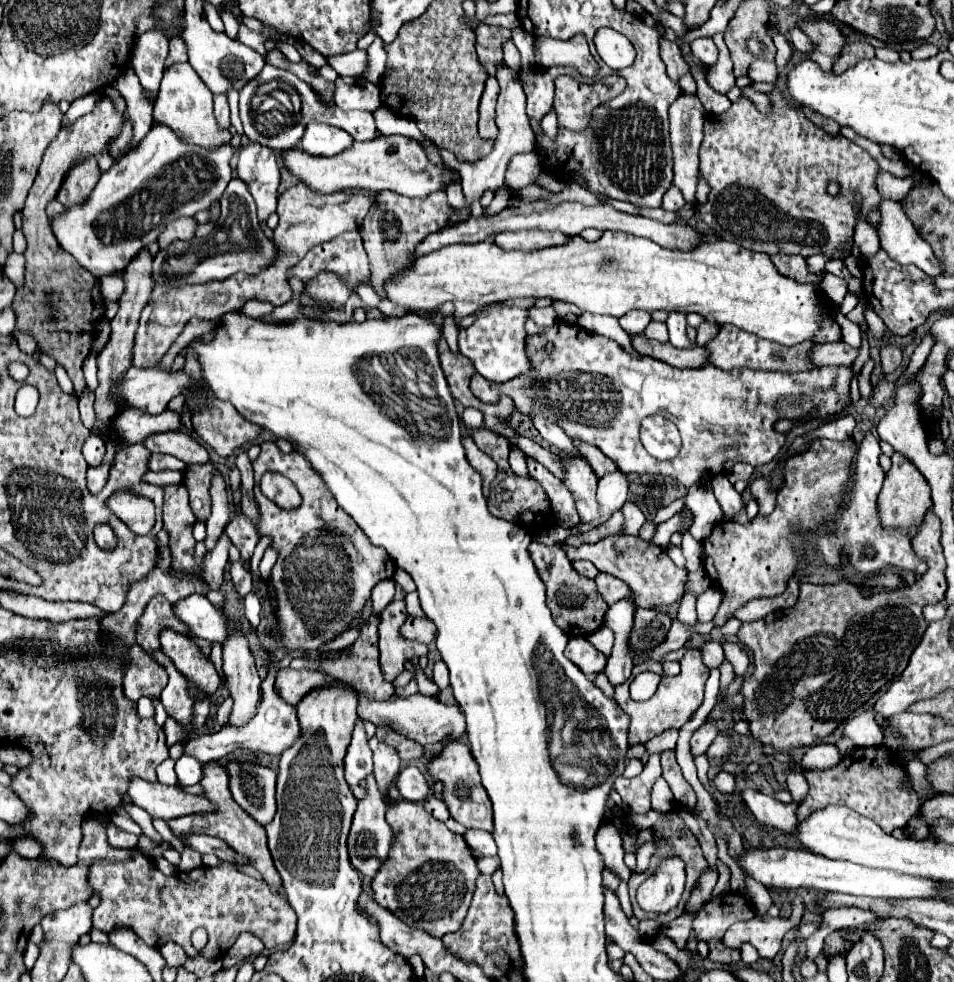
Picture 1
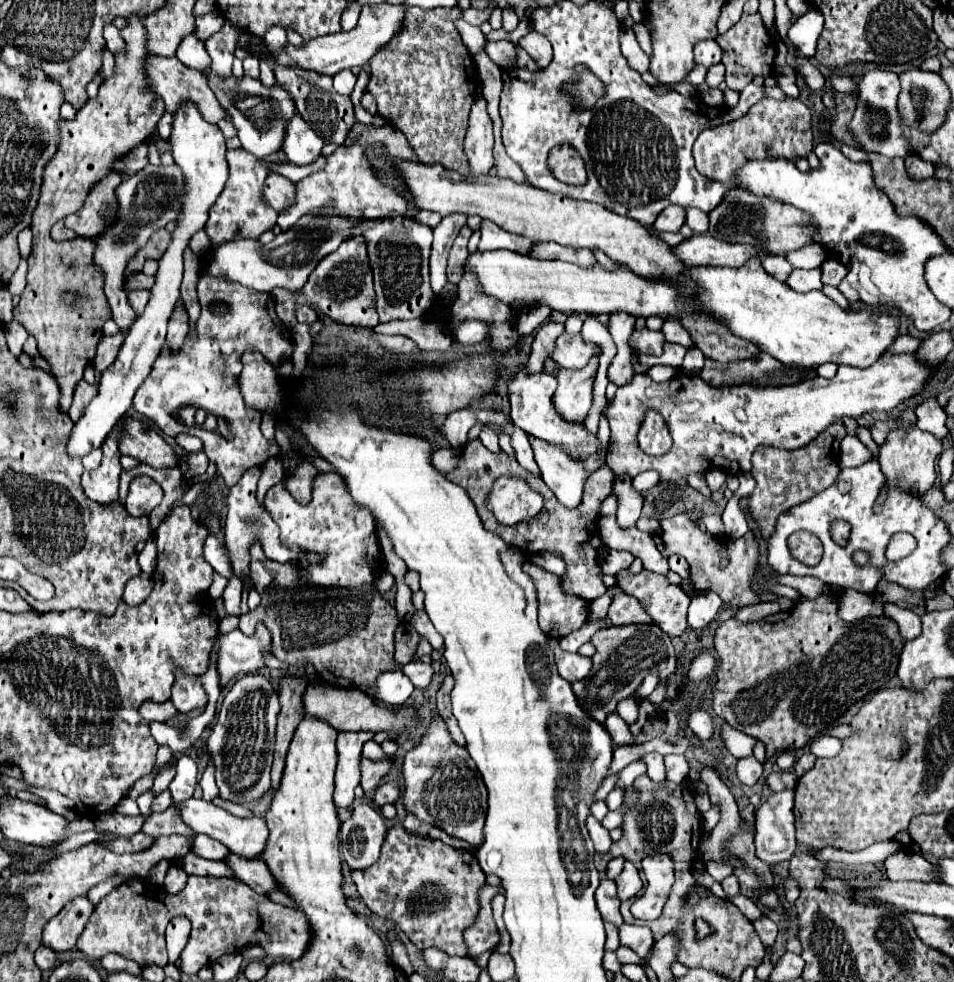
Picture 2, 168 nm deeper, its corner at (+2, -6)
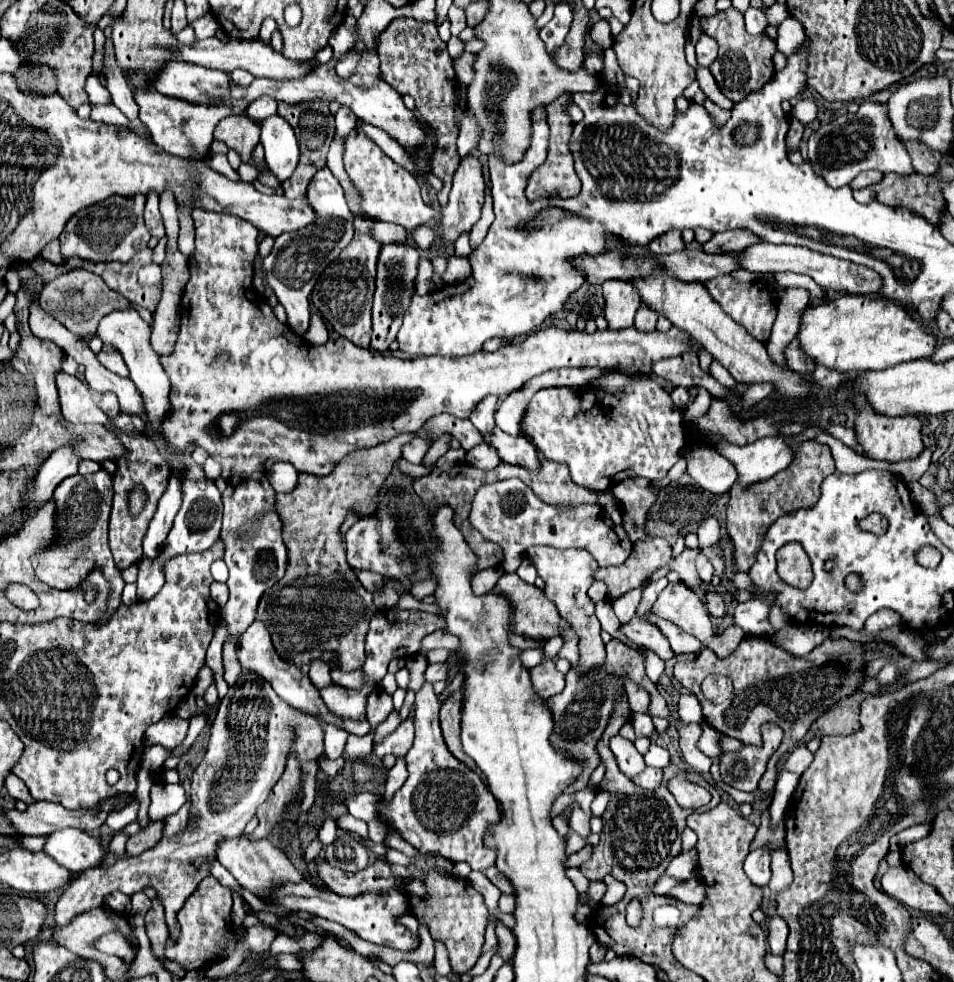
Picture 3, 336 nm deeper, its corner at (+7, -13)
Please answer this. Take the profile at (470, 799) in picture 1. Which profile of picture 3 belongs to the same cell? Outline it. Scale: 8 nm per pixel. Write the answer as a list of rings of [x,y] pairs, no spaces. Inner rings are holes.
[[[425,683],[415,693],[415,743],[405,757],[409,779],[391,801],[379,801],[377,813],[381,823],[393,825],[419,853],[441,855],[453,863],[465,861],[473,871],[485,871],[493,865],[497,853],[485,847],[483,837],[485,829],[499,821],[499,807],[481,777],[459,763],[445,747],[439,727],[439,707],[433,685]]]

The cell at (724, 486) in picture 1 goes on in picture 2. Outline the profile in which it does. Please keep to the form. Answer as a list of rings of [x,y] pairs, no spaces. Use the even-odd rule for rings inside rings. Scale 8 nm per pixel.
[[[710,470],[706,474],[706,482],[708,482],[708,488],[714,492],[714,490],[718,490],[726,482],[726,474],[722,470]]]

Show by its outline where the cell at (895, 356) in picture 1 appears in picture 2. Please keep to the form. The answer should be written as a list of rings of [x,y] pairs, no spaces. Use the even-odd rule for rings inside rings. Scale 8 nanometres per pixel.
[[[906,334],[906,336],[898,336],[896,342],[892,342],[890,350],[886,350],[886,354],[902,354],[902,352],[904,354],[908,354],[908,352],[914,354],[918,350],[918,346],[920,346],[920,340],[910,336],[910,334]]]

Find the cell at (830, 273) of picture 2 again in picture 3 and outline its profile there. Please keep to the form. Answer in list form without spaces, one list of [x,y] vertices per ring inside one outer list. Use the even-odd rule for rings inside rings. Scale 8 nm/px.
[[[755,243],[747,247],[747,251],[737,253],[741,257],[741,267],[753,273],[777,273],[777,271],[793,271],[809,275],[817,285],[823,289],[833,289],[847,295],[869,295],[881,289],[881,277],[863,265],[853,265],[849,261],[841,261],[837,257],[829,257],[823,253],[813,253],[805,247],[791,247],[791,245],[773,245],[773,243]]]

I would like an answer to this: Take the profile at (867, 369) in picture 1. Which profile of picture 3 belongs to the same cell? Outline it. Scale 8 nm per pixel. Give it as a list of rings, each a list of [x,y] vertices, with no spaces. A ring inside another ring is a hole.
[[[841,295],[835,301],[829,301],[819,307],[807,307],[801,315],[799,329],[801,349],[817,361],[817,365],[825,365],[845,373],[861,373],[861,371],[879,371],[903,361],[931,357],[935,353],[937,337],[915,317],[909,315],[905,305],[885,299],[871,299],[867,295]]]

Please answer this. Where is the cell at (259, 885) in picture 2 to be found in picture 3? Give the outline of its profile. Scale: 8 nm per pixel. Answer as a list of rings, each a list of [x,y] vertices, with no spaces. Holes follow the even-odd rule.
[[[303,879],[299,885],[291,885],[291,883],[281,885],[273,901],[295,913],[309,911],[309,913],[315,913],[317,917],[325,917],[329,921],[341,923],[343,927],[351,929],[353,933],[357,933],[361,939],[369,943],[377,943],[377,945],[385,945],[401,951],[413,951],[419,947],[419,937],[415,937],[409,929],[405,929],[395,921],[399,915],[405,913],[405,893],[399,893],[399,889],[389,889],[389,893],[363,893],[361,897],[351,899],[325,889],[317,889]]]

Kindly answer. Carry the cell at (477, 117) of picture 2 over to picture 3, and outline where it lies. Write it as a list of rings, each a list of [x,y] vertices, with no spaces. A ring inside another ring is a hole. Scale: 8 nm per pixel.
[[[465,157],[455,173],[455,179],[453,179],[453,189],[451,189],[451,195],[449,195],[449,203],[447,207],[443,209],[441,213],[441,225],[439,225],[439,247],[445,249],[449,243],[455,243],[459,239],[459,235],[463,233],[469,233],[471,227],[479,221],[481,217],[481,207],[485,203],[485,183],[483,183],[483,175],[481,175],[481,163],[475,159],[475,157]]]

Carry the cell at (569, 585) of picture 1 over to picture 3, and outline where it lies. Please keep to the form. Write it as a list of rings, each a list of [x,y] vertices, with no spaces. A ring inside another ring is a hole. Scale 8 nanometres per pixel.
[[[505,573],[497,585],[493,587],[493,593],[497,595],[505,595],[509,597],[509,601],[513,601],[513,625],[511,631],[523,637],[531,637],[537,641],[547,641],[551,637],[555,637],[559,631],[569,629],[569,625],[557,617],[557,609],[555,605],[545,597],[545,593],[541,589],[537,589],[535,585],[529,585],[525,581],[521,581],[521,577],[517,577],[517,573]]]

